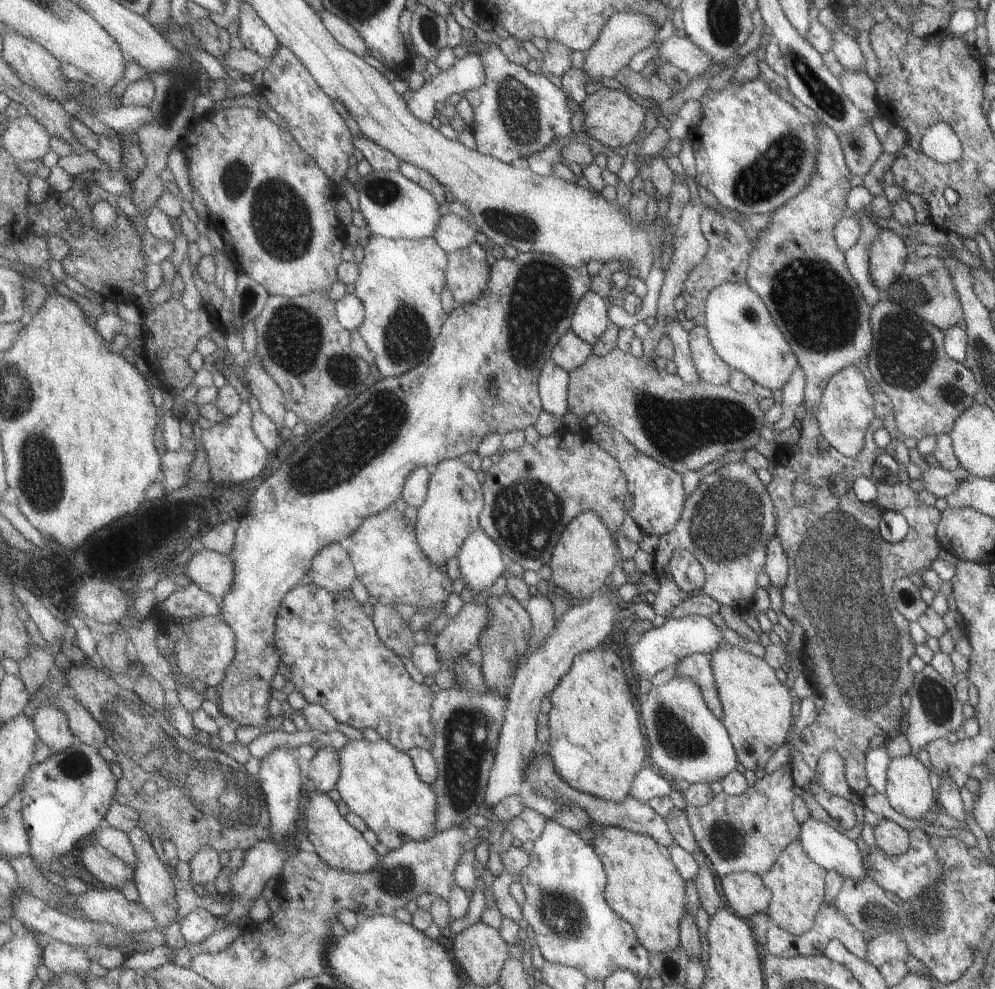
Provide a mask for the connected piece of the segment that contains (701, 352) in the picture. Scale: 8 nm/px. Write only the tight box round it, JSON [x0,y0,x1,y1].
[688,325,733,385]

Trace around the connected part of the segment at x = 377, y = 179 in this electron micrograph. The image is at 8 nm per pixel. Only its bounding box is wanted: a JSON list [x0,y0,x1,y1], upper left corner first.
[354,170,442,240]

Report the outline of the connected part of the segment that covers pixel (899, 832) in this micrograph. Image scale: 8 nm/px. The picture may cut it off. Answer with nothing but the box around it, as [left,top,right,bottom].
[874,819,909,857]

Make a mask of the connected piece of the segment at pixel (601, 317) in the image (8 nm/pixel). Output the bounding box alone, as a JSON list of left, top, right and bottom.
[569,291,611,346]

